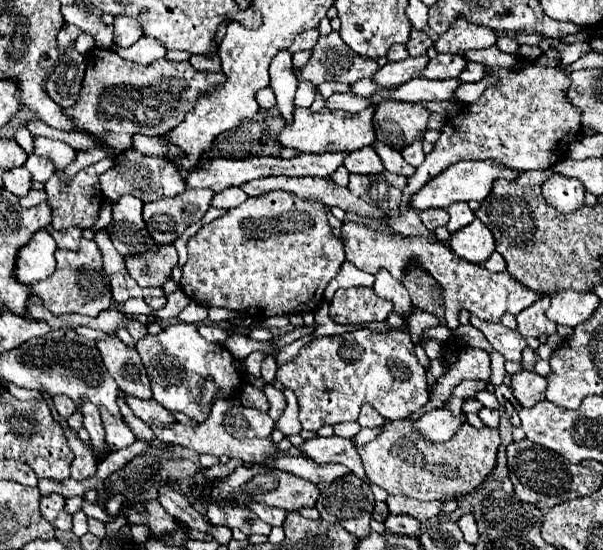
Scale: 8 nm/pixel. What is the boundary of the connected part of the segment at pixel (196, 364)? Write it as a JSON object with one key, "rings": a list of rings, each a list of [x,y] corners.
{"rings":[[[177,323],[163,329],[159,335],[145,335],[141,341],[137,341],[135,349],[139,351],[141,361],[147,369],[153,399],[169,411],[185,413],[197,423],[203,423],[211,417],[211,413],[201,405],[207,379],[215,383],[221,397],[233,397],[233,393],[237,393],[245,385],[245,375],[235,365],[235,359],[227,351],[227,347],[205,341],[193,323]]]}

